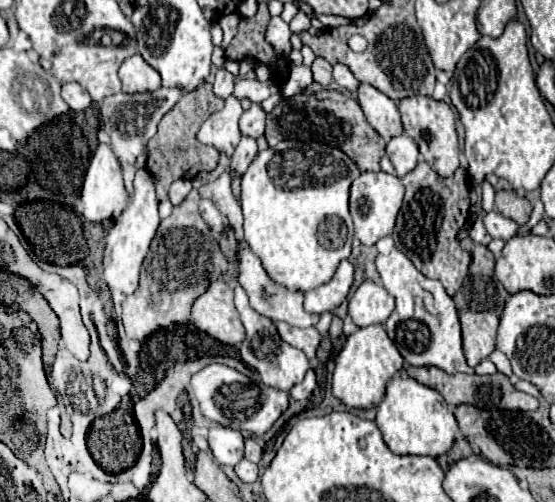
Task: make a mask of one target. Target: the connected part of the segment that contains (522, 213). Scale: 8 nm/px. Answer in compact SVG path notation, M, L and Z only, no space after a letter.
M503 189L495 193L495 207L499 213L503 213L505 217L511 217L517 223L527 223L529 215L533 211L533 205L519 193L511 191L511 189Z

